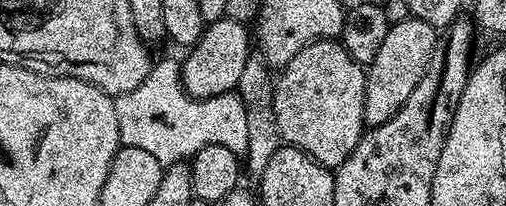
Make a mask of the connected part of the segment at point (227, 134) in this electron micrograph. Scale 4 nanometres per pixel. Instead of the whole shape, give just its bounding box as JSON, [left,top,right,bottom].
[115,57,248,166]

